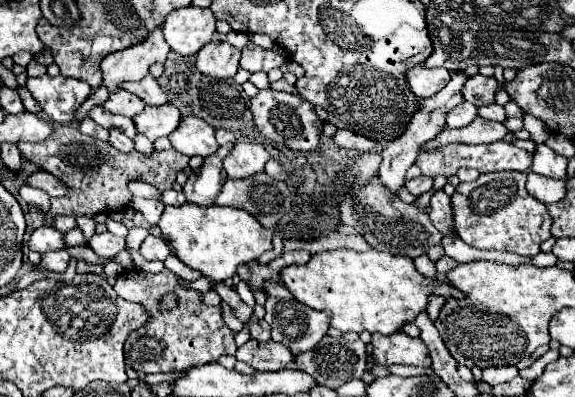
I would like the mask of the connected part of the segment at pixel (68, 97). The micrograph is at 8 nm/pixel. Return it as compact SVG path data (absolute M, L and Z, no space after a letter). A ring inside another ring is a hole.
M67 76L27 78L29 92L39 100L53 124L69 124L75 120L77 108L91 94L91 86Z

